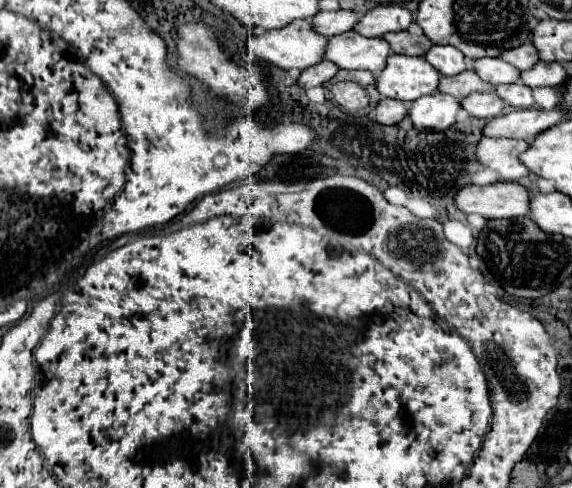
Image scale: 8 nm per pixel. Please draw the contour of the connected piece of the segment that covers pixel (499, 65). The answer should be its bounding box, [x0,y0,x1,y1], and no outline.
[472,58,520,84]

